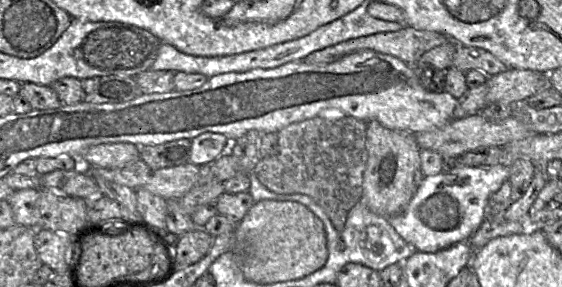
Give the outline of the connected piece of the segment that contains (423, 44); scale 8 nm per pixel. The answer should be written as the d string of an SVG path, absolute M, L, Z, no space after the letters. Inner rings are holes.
M404 26L403 29L396 32L377 33L326 47L325 49L311 53L302 61L310 64L330 64L354 52L371 50L377 53L396 57L408 65L415 65L424 53L435 47L443 45L448 41L450 41L450 39L441 33L417 30L410 26Z

